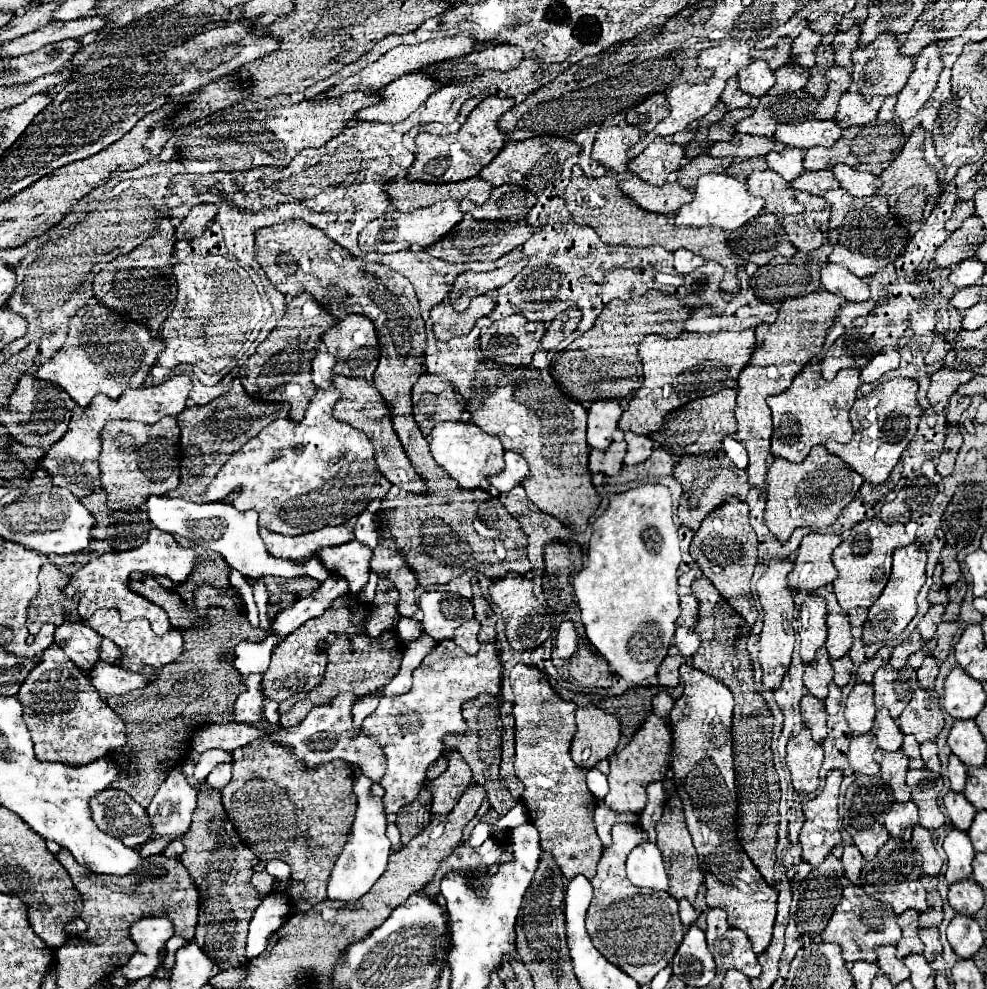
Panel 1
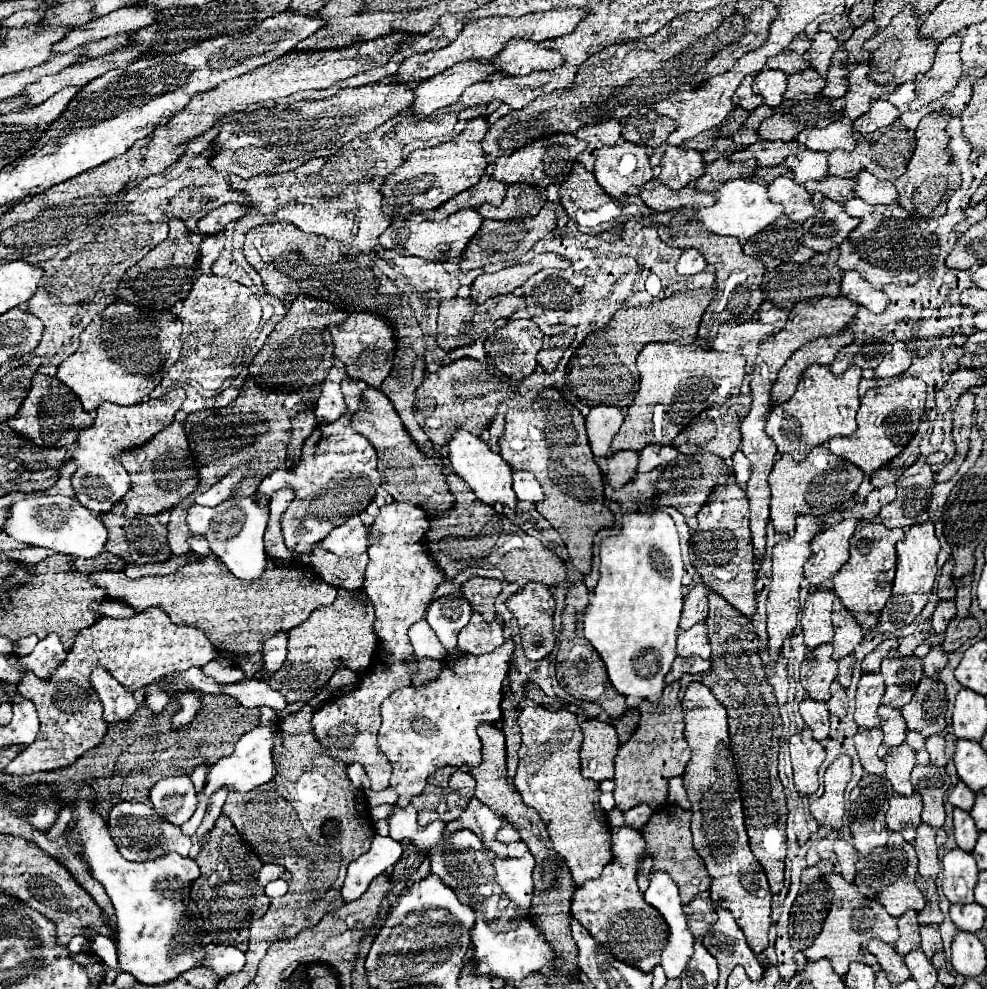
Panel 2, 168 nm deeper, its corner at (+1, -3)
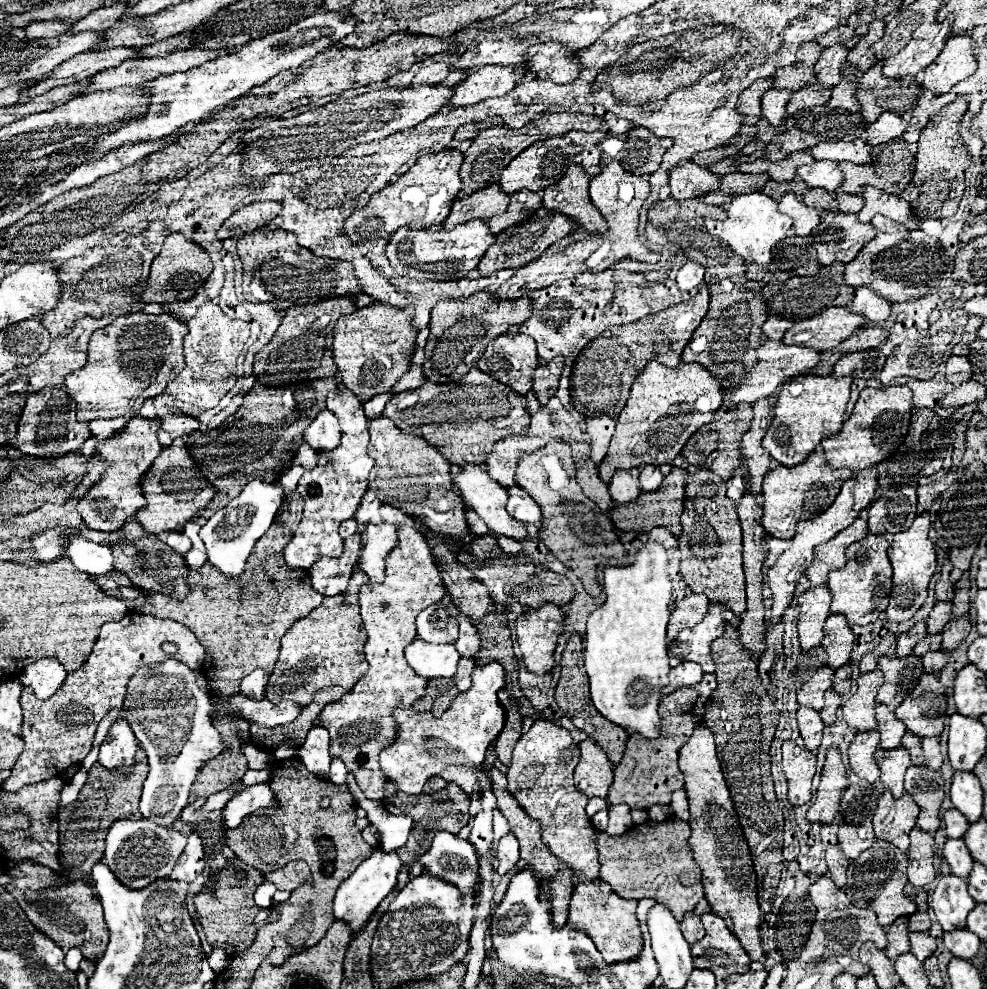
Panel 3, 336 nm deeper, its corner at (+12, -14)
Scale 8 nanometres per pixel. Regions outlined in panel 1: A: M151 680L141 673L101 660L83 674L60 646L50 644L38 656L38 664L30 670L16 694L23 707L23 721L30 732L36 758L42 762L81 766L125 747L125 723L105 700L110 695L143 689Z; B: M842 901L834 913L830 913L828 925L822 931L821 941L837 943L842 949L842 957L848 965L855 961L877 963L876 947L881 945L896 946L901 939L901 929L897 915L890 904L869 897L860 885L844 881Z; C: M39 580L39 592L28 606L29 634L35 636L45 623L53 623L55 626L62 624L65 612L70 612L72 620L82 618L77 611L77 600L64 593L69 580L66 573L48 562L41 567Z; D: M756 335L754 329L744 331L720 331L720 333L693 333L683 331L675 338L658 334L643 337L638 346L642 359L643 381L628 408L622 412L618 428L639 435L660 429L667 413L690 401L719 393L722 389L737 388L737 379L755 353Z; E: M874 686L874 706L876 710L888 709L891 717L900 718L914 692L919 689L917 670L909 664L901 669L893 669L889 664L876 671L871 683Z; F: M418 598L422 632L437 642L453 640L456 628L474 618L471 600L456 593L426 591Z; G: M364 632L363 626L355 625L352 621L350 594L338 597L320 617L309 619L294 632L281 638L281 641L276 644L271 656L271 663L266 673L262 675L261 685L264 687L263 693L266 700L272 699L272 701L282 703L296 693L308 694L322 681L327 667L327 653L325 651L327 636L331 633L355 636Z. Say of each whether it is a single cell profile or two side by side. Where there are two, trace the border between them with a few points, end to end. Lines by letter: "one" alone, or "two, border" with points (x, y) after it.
A: two, border (85, 673), (95, 691), (105, 699)
B: one
C: one
D: one
E: one
F: one
G: one

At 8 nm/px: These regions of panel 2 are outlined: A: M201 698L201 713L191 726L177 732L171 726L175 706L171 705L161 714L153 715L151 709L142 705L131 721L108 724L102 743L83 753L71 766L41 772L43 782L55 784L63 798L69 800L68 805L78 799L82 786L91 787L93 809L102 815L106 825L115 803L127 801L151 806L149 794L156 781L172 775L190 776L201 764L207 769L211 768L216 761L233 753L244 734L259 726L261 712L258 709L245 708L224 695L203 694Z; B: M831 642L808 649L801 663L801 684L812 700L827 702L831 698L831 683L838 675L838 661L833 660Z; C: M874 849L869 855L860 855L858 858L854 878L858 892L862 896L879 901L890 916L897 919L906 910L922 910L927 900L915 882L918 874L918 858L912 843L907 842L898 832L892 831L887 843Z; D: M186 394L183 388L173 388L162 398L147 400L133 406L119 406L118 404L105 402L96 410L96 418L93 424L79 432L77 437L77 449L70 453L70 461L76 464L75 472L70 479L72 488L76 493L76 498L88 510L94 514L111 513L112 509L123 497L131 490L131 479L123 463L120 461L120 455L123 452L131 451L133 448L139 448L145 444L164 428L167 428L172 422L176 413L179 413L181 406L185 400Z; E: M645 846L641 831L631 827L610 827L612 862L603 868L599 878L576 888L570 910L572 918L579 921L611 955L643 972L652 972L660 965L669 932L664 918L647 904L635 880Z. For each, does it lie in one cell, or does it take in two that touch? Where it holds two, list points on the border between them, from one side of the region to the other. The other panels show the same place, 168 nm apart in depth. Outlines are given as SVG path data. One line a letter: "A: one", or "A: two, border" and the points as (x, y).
A: one
B: one
C: one
D: one
E: one

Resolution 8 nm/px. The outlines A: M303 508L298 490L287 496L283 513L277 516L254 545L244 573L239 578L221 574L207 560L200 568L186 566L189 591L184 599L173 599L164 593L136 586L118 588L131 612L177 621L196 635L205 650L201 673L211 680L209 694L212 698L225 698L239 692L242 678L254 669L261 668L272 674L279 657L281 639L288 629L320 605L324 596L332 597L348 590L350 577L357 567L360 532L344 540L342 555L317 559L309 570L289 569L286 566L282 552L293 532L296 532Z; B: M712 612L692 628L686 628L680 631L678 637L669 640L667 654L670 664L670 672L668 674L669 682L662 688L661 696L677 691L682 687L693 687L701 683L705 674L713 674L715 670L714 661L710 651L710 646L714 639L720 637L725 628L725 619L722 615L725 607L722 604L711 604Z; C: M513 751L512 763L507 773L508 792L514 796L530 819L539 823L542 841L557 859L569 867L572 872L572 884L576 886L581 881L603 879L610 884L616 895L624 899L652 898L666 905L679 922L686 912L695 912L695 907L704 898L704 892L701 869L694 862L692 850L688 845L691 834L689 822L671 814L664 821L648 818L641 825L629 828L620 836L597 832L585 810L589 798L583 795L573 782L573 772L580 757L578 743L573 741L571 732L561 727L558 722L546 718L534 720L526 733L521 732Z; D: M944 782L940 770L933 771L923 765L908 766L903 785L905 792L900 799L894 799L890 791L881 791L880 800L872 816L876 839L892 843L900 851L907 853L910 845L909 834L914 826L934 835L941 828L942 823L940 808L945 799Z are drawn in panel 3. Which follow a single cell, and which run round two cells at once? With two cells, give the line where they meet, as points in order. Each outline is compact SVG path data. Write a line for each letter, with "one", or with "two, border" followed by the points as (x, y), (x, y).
A: two, border (307, 570), (311, 586), (323, 596)
B: two, border (670, 668), (683, 661), (693, 661), (704, 674)
C: two, border (597, 832), (595, 846), (599, 877)
D: two, border (905, 792), (911, 796), (918, 807), (915, 825)

